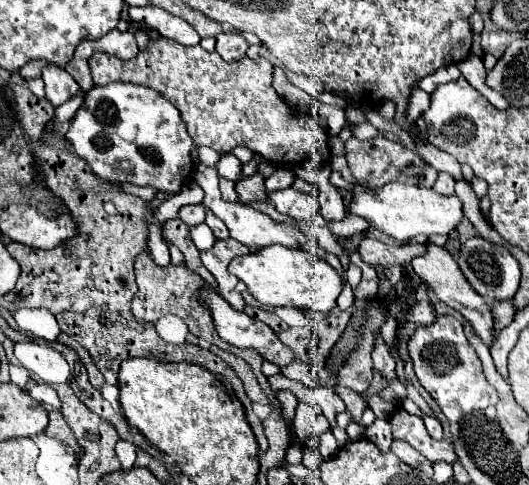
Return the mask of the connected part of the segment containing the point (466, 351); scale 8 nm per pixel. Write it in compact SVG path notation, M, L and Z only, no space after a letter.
M437 317L431 327L417 327L417 333L409 339L407 347L419 383L437 401L449 423L497 403L497 391L487 383L481 361L455 317Z

